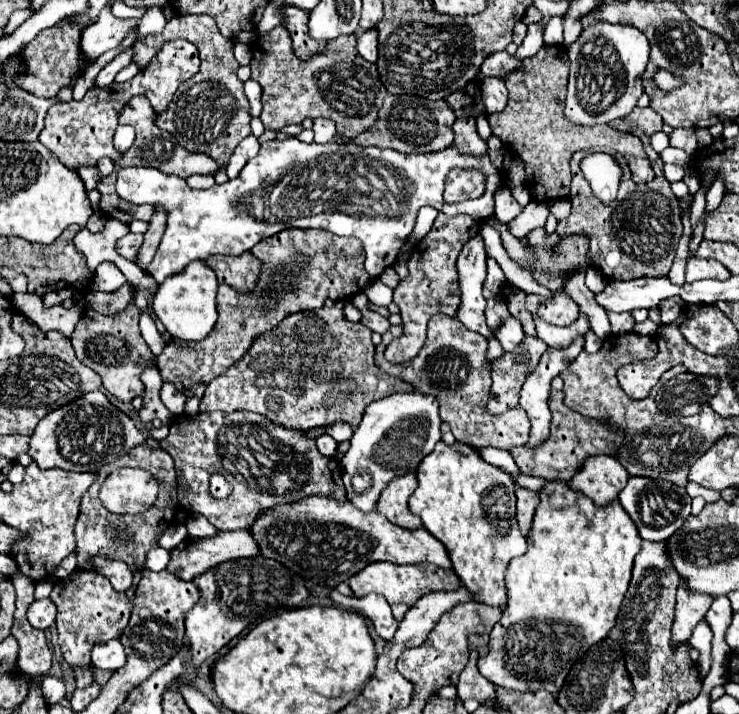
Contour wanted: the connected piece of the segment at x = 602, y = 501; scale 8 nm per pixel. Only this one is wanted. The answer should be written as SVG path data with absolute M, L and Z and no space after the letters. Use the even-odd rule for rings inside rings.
M593 455L585 459L579 471L573 475L571 487L591 497L597 505L607 505L617 499L621 487L627 483L625 469L611 455Z

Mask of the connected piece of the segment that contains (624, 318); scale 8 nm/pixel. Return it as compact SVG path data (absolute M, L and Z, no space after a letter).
M607 311L607 315L614 335L622 335L633 330L635 323L630 312L616 313Z

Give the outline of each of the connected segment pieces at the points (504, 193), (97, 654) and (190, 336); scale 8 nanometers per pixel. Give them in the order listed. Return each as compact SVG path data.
M503 187L497 195L495 195L495 219L499 223L509 223L511 219L515 219L521 213L521 205L513 199L511 191L507 187Z
M119 639L97 643L91 651L91 659L93 659L93 667L97 669L117 671L121 665L125 665L125 649Z
M189 263L181 273L167 277L165 283L159 285L153 299L153 311L171 337L181 341L201 341L211 333L217 321L215 307L217 287L219 287L217 279L213 271L205 267L205 263Z

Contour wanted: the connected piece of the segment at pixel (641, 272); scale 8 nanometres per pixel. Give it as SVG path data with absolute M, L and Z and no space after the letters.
M635 107L627 117L611 121L609 127L617 131L633 133L643 141L643 149L653 165L655 179L645 185L635 185L629 179L621 179L617 199L605 207L603 203L595 201L595 195L589 189L589 183L581 173L581 167L579 167L581 159L571 159L571 173L573 173L571 191L569 191L571 215L559 221L557 233L571 235L573 231L587 231L591 239L593 263L597 263L595 269L601 271L607 279L665 277L671 269L675 249L683 233L683 223L681 223L681 211L679 211L677 197L673 195L669 181L663 177L663 161L649 145L651 133L661 131L661 117L649 107L645 109Z

